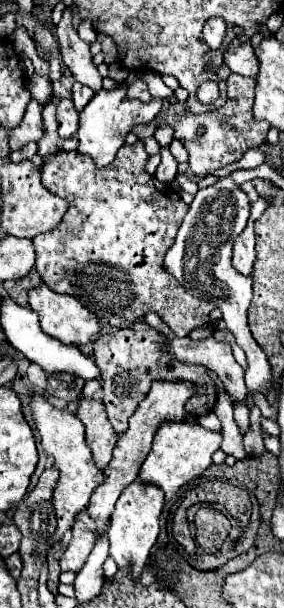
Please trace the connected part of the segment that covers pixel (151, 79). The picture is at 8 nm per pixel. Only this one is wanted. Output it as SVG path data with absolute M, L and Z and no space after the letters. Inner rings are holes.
M148 71L144 73L142 79L147 84L152 97L163 99L174 95L174 91L163 83L160 74Z

